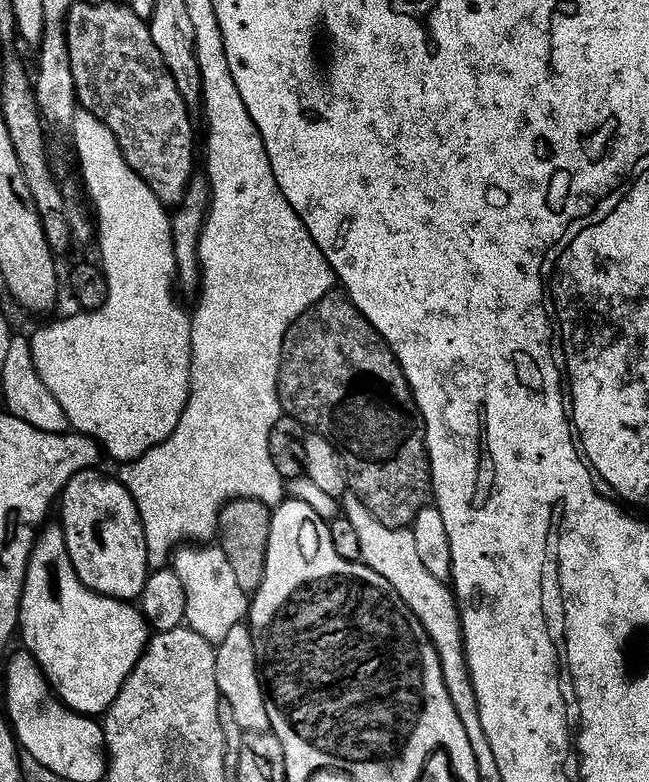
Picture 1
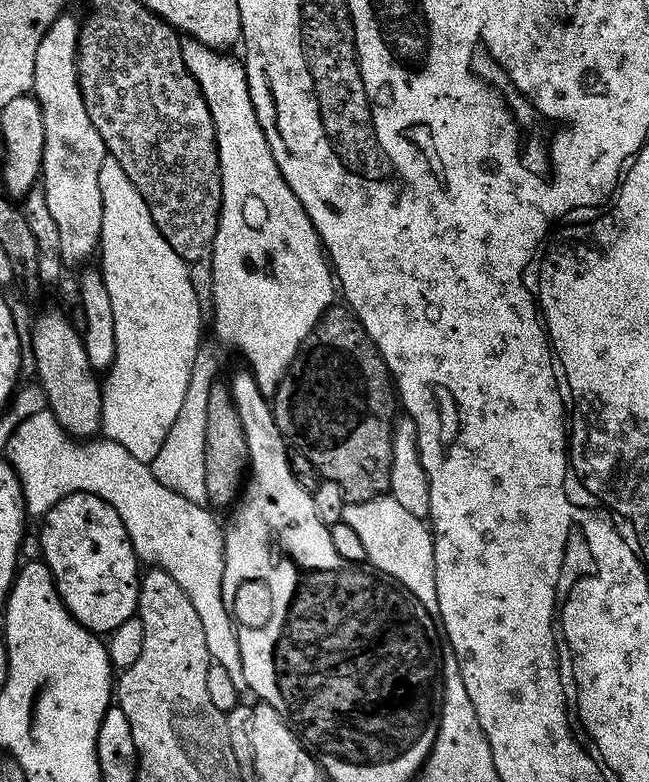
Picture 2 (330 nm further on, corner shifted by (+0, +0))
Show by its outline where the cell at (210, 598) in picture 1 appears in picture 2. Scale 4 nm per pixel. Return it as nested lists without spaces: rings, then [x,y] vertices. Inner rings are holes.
[[[48,408],[22,421],[7,440],[2,454],[15,470],[20,485],[23,486],[25,511],[31,517],[32,515],[36,518],[43,517],[62,498],[78,492],[94,494],[96,497],[102,498],[108,505],[113,506],[126,526],[137,559],[159,567],[170,574],[194,602],[194,610],[198,611],[198,616],[202,619],[203,630],[206,632],[209,659],[226,669],[230,681],[238,693],[239,703],[251,705],[257,701],[253,688],[246,682],[235,621],[224,601],[224,591],[222,590],[222,575],[225,574],[223,527],[221,523],[218,524],[210,514],[212,512],[205,505],[190,502],[177,491],[164,486],[153,474],[151,467],[140,462],[138,458],[134,458],[124,446],[107,438],[92,438],[82,441],[72,437]]]

